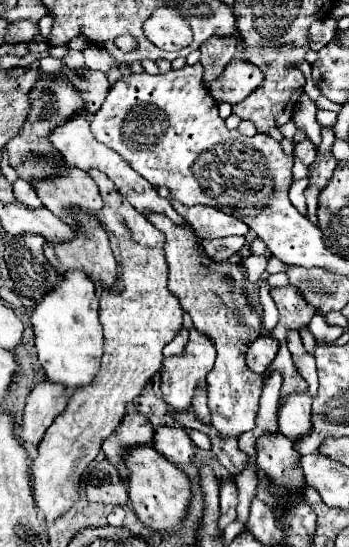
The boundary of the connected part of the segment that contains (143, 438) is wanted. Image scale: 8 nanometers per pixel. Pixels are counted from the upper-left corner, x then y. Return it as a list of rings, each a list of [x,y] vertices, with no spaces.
[[[128,407],[128,413],[124,413],[120,425],[112,431],[110,437],[102,441],[102,451],[112,465],[124,469],[122,459],[126,449],[132,445],[152,445],[152,437],[154,425],[136,407]]]

